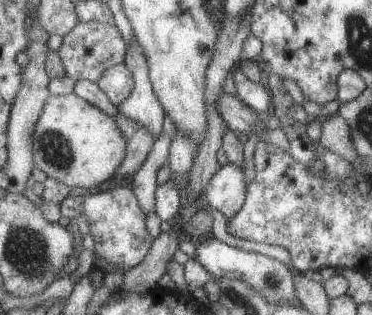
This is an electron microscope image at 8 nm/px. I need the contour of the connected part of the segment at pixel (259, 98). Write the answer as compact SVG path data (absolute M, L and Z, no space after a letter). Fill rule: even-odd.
M238 67L231 69L231 71L233 71L232 78L237 98L254 110L255 113L268 115L271 109L271 98L265 85L250 82Z

